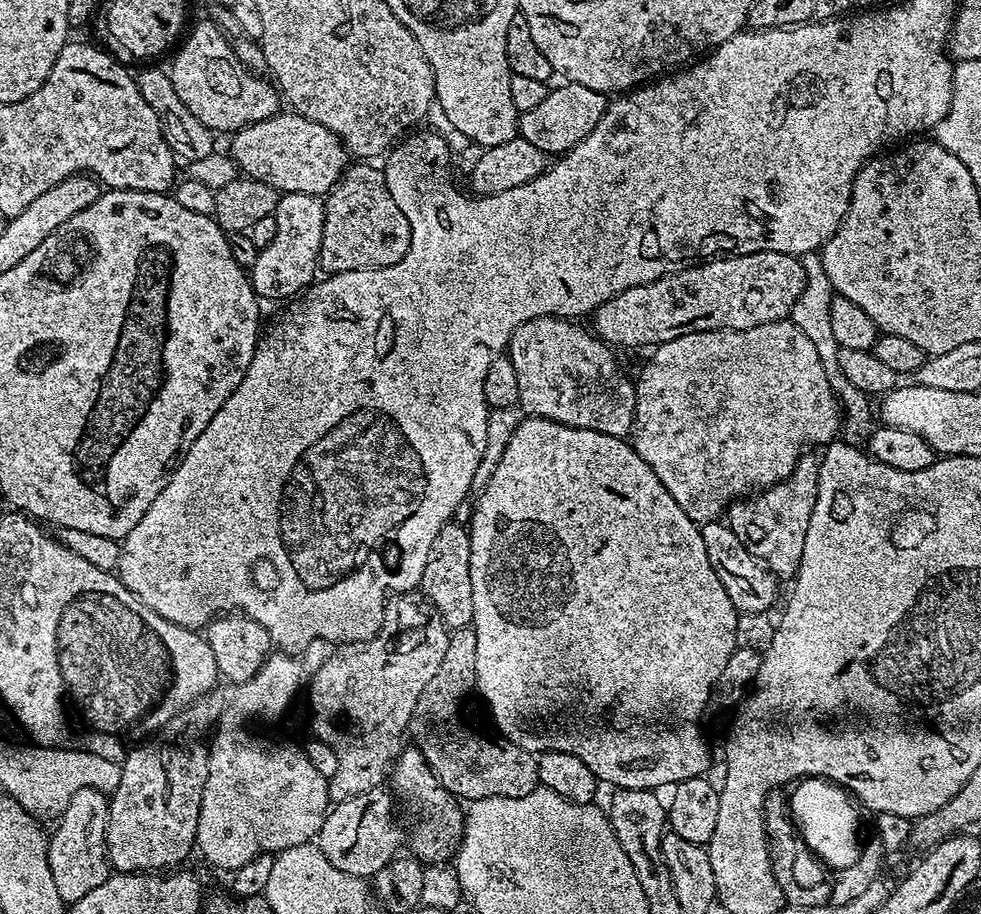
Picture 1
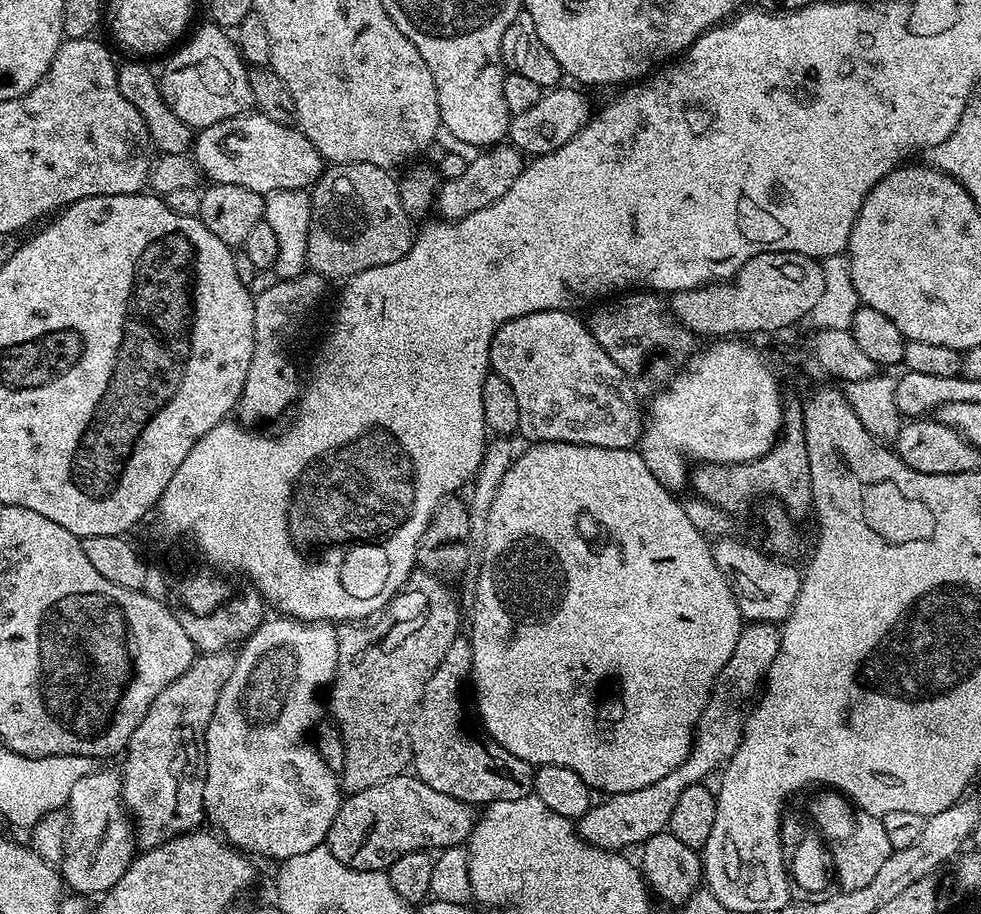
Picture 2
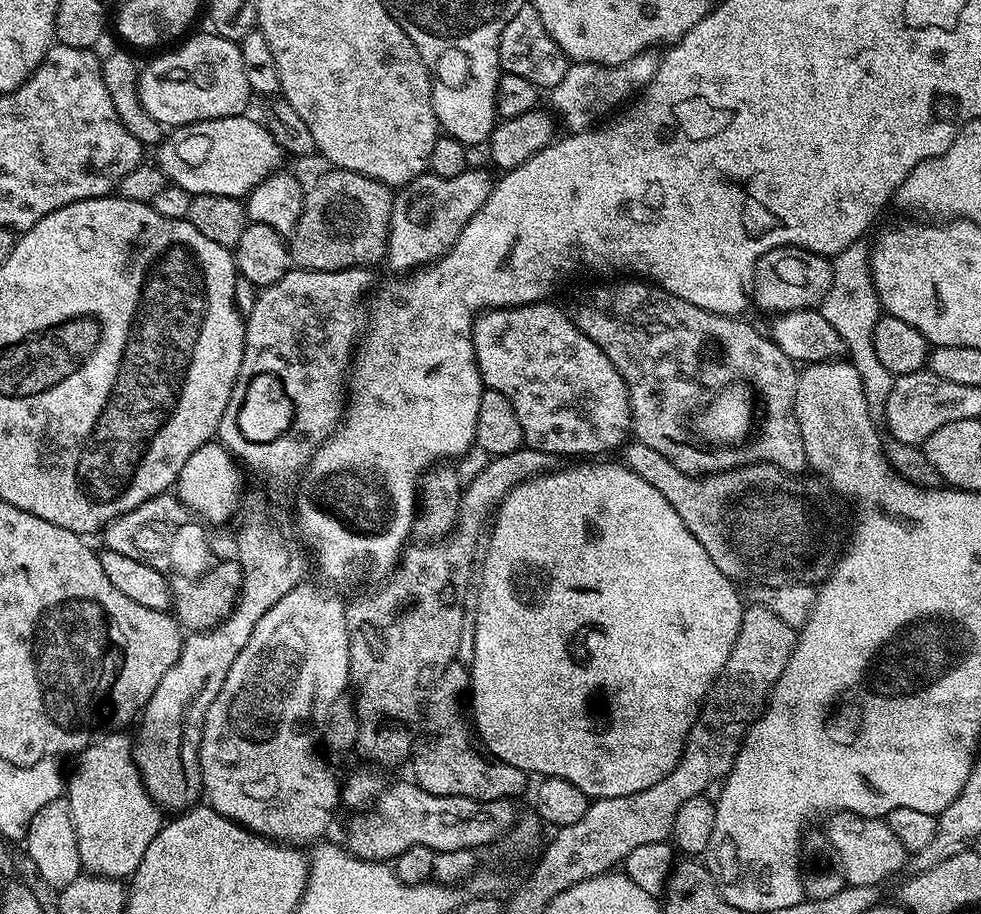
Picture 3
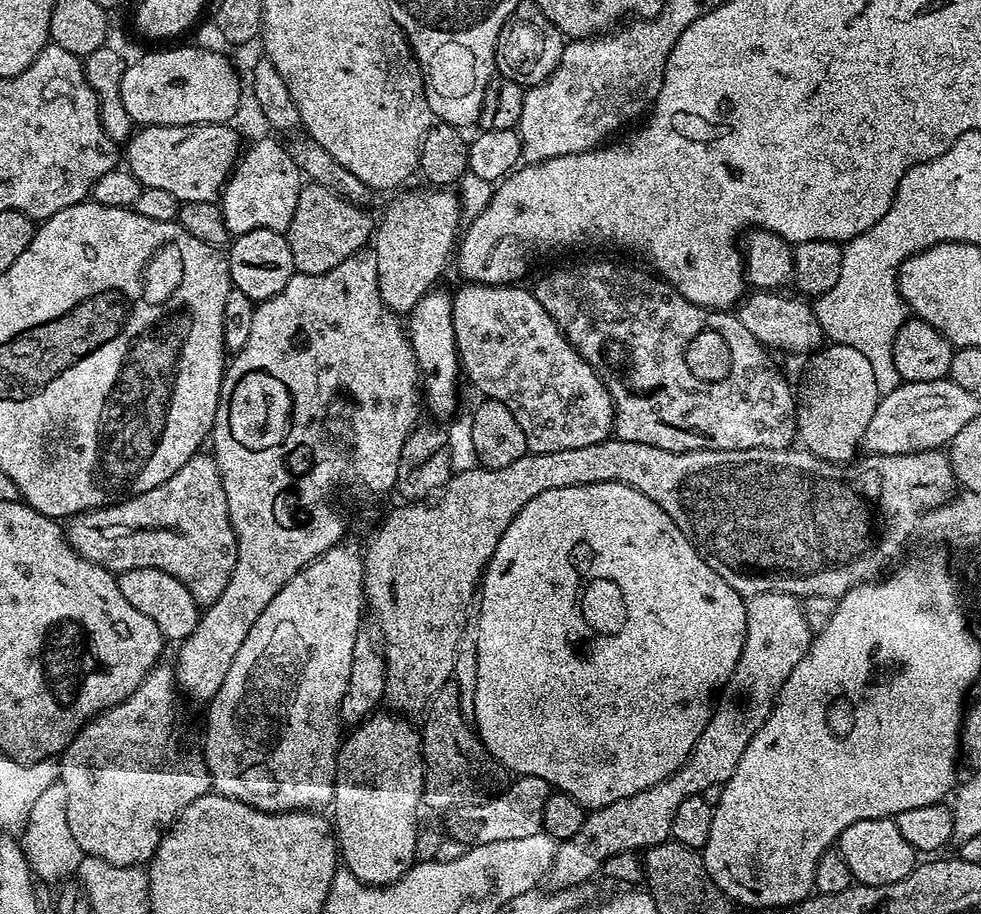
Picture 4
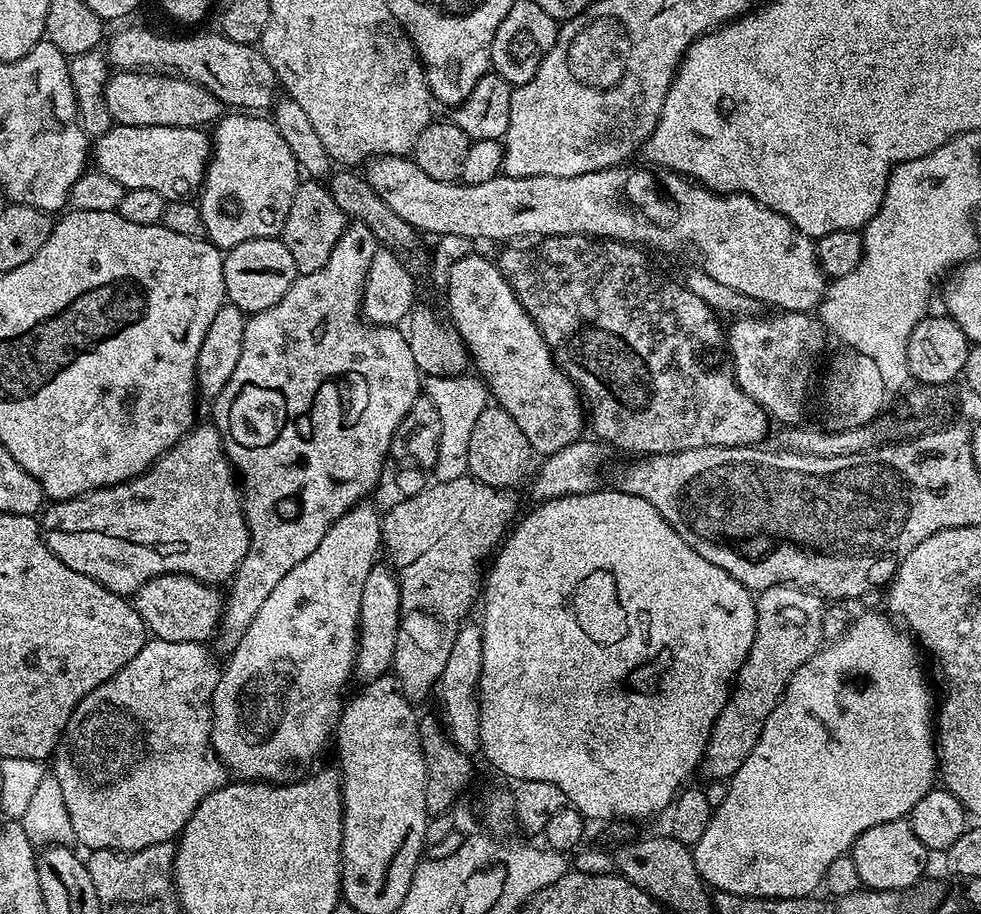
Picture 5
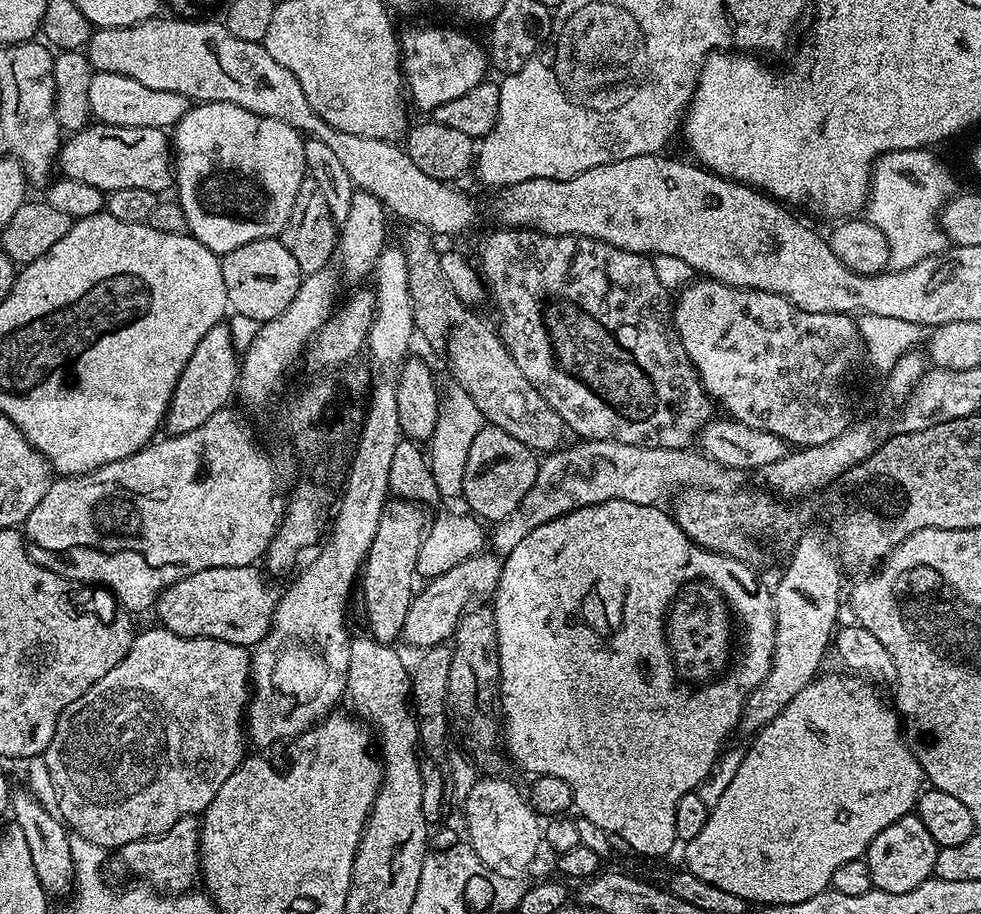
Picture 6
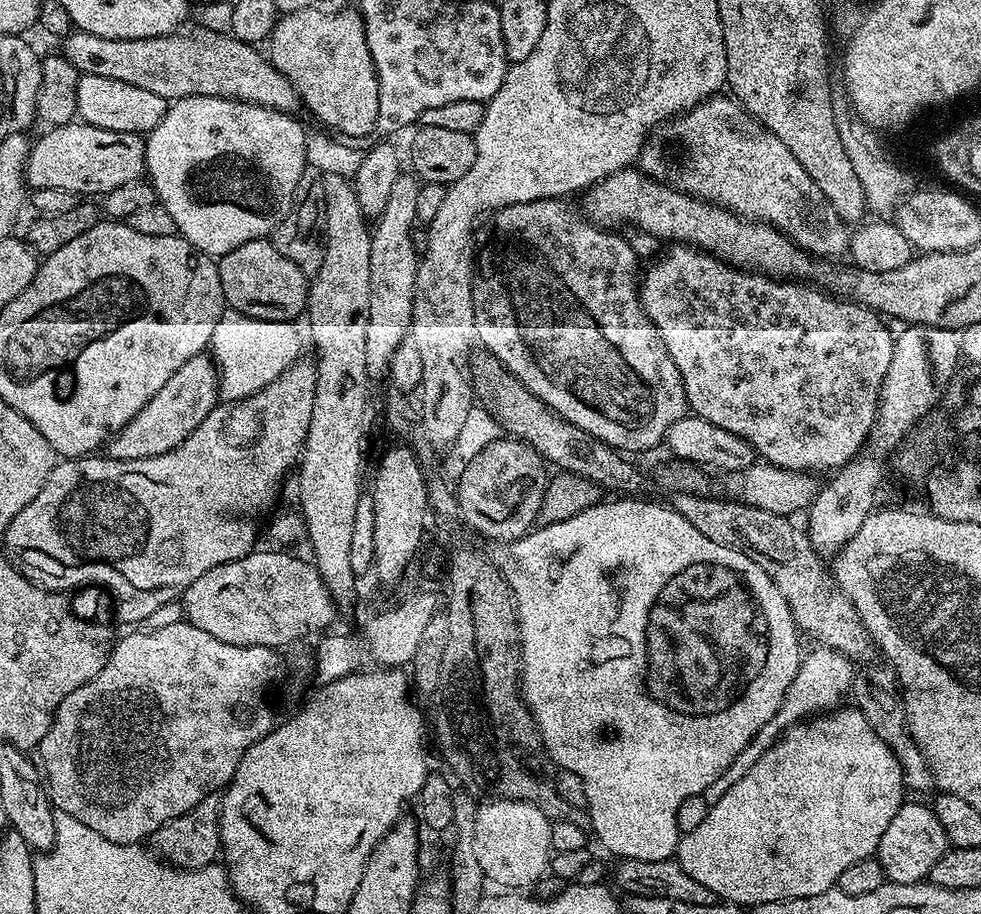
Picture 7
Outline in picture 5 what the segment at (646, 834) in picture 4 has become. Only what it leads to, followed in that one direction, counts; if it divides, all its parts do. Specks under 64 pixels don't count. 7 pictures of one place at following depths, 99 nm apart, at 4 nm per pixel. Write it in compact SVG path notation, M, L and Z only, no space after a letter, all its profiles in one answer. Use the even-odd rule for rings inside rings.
M779 584L759 593L755 602L754 646L750 646L750 654L736 674L728 701L714 722L708 747L704 750L702 772L712 782L727 781L738 766L750 758L750 750L754 750L762 734L762 726L783 696L790 678L825 643L822 618L826 604L815 592L798 588L795 584Z

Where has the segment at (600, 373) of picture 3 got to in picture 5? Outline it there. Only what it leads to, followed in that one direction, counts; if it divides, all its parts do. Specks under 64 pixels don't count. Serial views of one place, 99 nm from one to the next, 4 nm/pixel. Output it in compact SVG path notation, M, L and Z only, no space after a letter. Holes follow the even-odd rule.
M471 254L458 260L452 268L450 268L448 280L444 287L444 293L446 293L446 302L448 304L448 310L452 316L451 323L454 325L455 329L459 332L460 337L466 345L469 352L469 357L473 362L473 365L477 366L477 373L481 376L481 379L485 382L491 397L495 400L495 403L502 407L512 418L514 422L518 423L518 426L522 429L522 434L526 435L526 440L530 442L533 453L539 454L541 452L541 457L547 458L553 456L558 450L562 450L566 446L570 446L575 443L578 439L583 437L583 428L586 428L586 410L584 407L584 402L582 399L582 394L580 390L576 387L571 379L563 371L558 368L555 361L555 356L549 349L548 344L545 342L544 335L541 334L540 328L537 326L535 320L528 311L525 310L521 300L514 294L512 287L510 286L508 280L500 272L499 265L488 259L477 256L477 254Z

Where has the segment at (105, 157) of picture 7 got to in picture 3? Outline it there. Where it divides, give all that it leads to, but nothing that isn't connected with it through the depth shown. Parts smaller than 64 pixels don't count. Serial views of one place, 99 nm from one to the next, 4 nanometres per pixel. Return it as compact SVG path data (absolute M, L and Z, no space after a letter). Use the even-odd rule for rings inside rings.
M251 115L227 116L226 118L214 118L203 120L193 124L181 124L173 127L165 135L159 144L155 145L154 163L164 175L165 181L177 184L182 190L186 190L191 196L210 194L211 196L229 196L235 200L247 197L254 186L258 186L267 176L273 172L281 171L286 153L283 148L276 145L276 140L263 123L251 120Z

